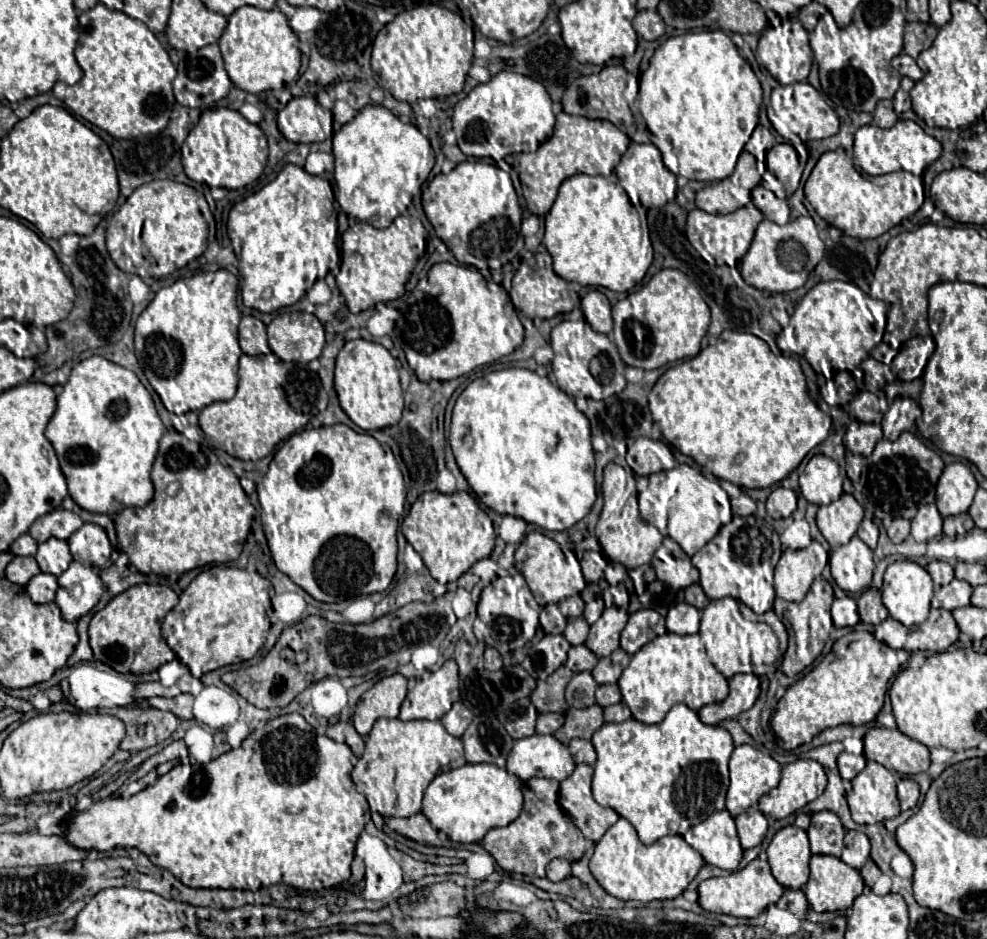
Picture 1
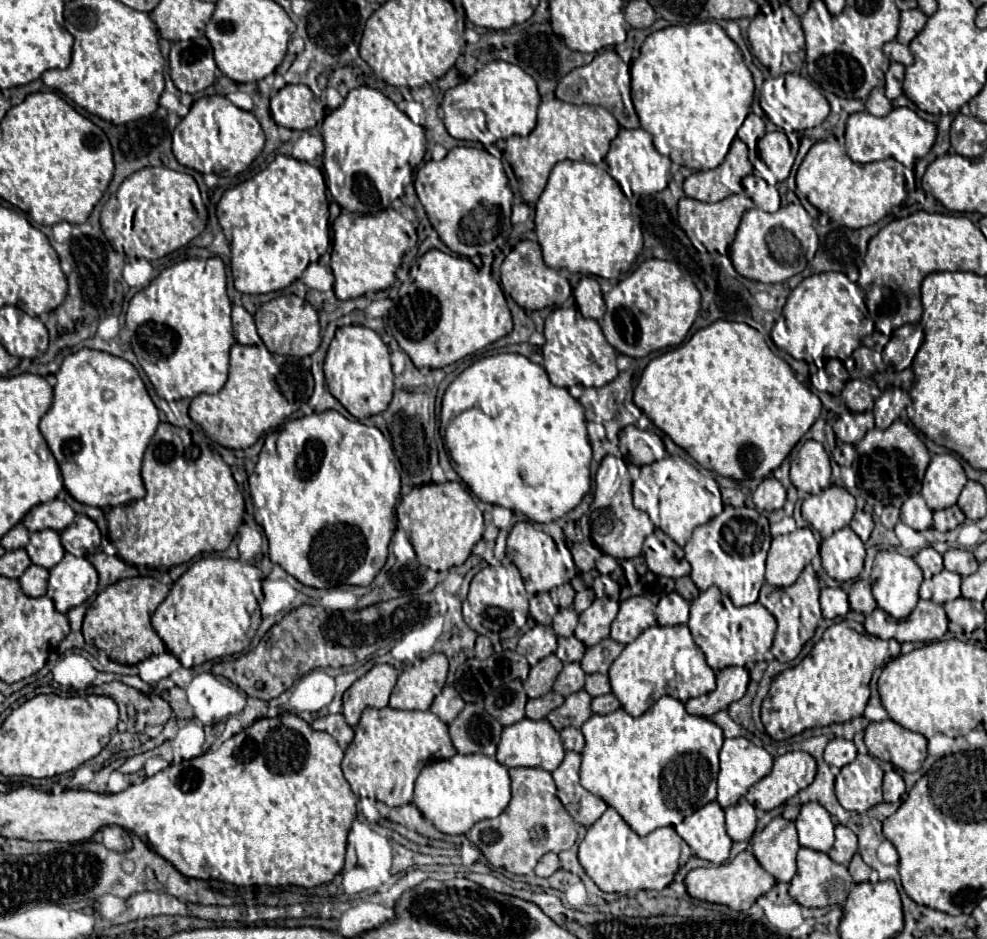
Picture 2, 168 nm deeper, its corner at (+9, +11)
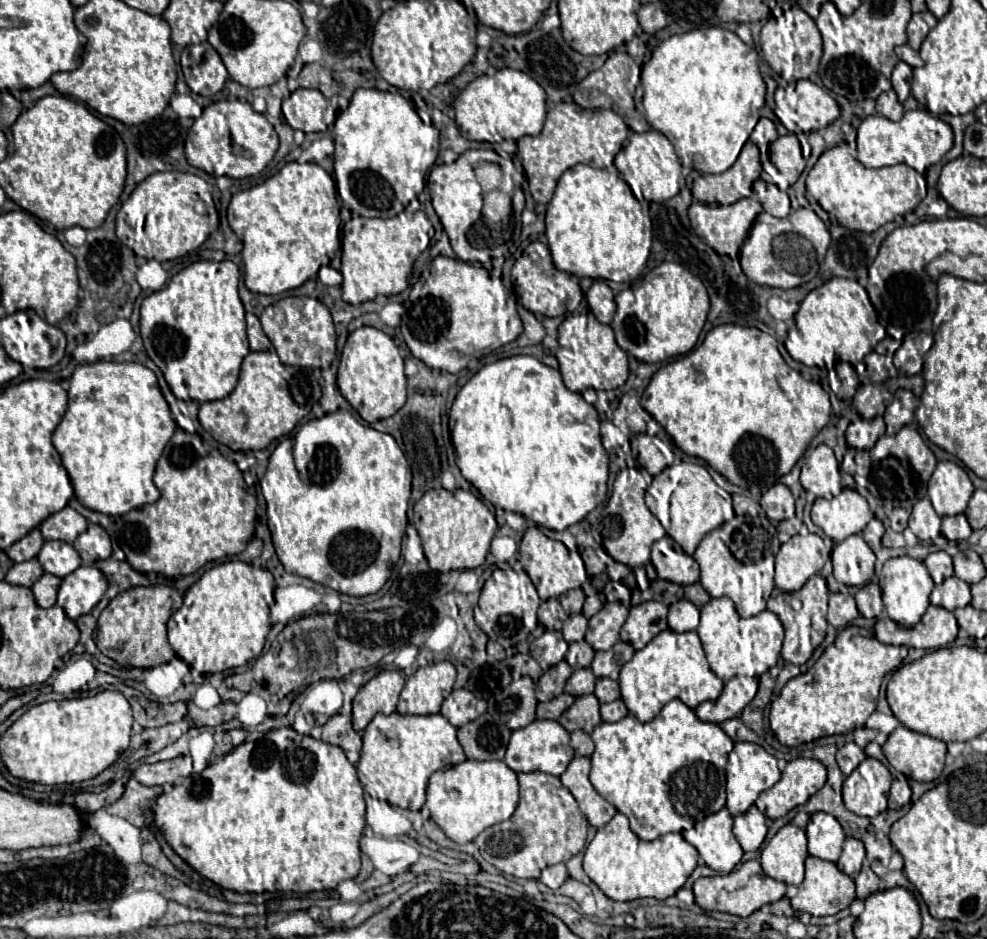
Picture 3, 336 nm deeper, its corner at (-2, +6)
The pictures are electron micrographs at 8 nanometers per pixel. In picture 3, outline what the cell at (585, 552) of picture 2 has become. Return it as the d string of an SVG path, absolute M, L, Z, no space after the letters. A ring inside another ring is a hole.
M592 548L585 549L583 553L581 553L581 557L589 576L597 576L604 572L608 563L612 560L602 548L599 550Z

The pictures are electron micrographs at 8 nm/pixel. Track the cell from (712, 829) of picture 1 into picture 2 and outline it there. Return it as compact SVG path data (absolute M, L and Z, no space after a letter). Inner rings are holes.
M717 802L705 804L677 824L675 830L691 846L695 856L715 864L721 864L729 858L733 840L725 832L723 808Z

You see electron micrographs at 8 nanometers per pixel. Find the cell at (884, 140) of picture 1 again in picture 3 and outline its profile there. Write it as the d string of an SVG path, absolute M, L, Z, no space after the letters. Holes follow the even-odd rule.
M926 109L906 111L900 121L890 121L882 115L866 117L857 129L858 161L864 167L888 167L904 163L918 173L924 173L928 167L936 165L954 143L952 127Z

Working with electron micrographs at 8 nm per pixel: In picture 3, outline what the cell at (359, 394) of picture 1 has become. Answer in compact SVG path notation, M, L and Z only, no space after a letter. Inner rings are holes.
M360 327L350 333L340 357L338 389L366 423L392 417L406 401L404 359L394 341L374 327Z

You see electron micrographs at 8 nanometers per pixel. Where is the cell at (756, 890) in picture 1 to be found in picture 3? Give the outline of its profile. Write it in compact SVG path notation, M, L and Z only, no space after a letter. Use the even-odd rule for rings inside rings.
M746 861L738 869L728 875L714 875L714 877L700 877L694 881L694 897L696 905L704 911L724 911L738 917L748 917L758 911L762 905L770 905L786 895L786 885L782 881L770 879L758 861Z

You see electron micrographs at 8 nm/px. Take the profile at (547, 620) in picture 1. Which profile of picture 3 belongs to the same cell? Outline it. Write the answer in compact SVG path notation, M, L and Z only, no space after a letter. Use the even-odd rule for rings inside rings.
M548 599L548 601L542 601L538 607L538 621L539 623L552 631L552 629L562 629L562 617L560 617L561 604L558 599Z

